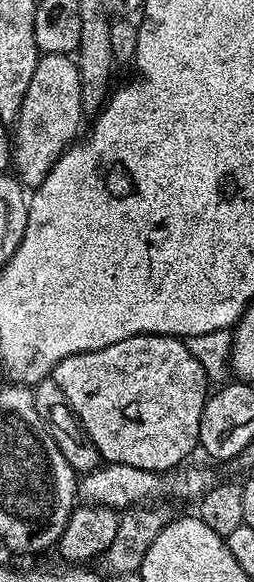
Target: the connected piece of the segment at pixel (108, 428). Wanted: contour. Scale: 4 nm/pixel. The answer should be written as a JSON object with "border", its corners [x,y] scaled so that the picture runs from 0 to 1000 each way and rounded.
{"border":[[[559,572],[382,603],[291,607],[224,624],[209,662],[224,675],[280,694],[299,720],[327,729],[339,756],[370,765],[409,794],[630,809],[713,797],[752,777],[772,777],[791,706],[823,680],[823,656],[791,624],[776,624],[748,598],[701,579]]]}

